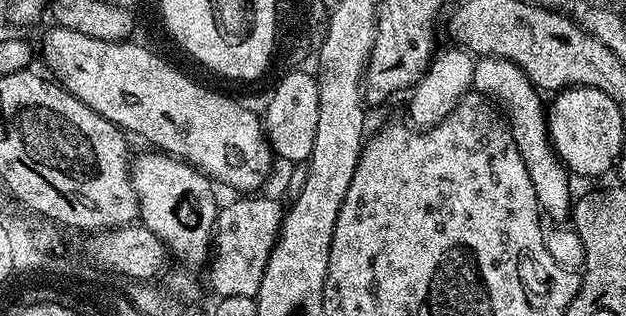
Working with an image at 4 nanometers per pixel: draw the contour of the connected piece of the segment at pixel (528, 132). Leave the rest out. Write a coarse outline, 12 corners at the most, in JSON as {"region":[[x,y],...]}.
{"region":[[508,59],[474,60],[472,88],[505,112],[542,214],[566,220],[572,176],[545,99]]}

